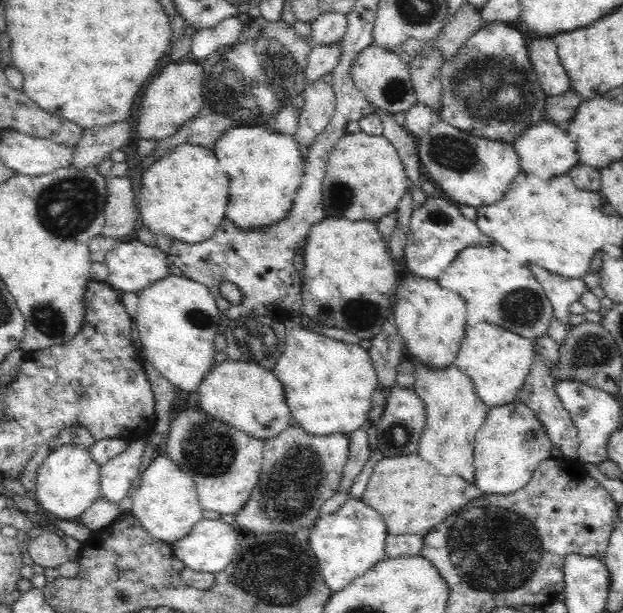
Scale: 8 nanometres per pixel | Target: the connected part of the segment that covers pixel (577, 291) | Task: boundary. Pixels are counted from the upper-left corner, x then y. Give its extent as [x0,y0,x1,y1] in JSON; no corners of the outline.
[530,264,586,330]

